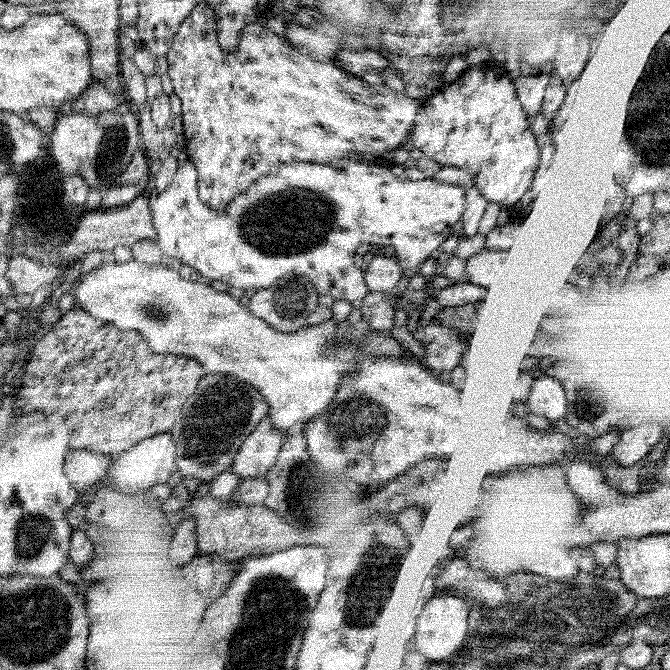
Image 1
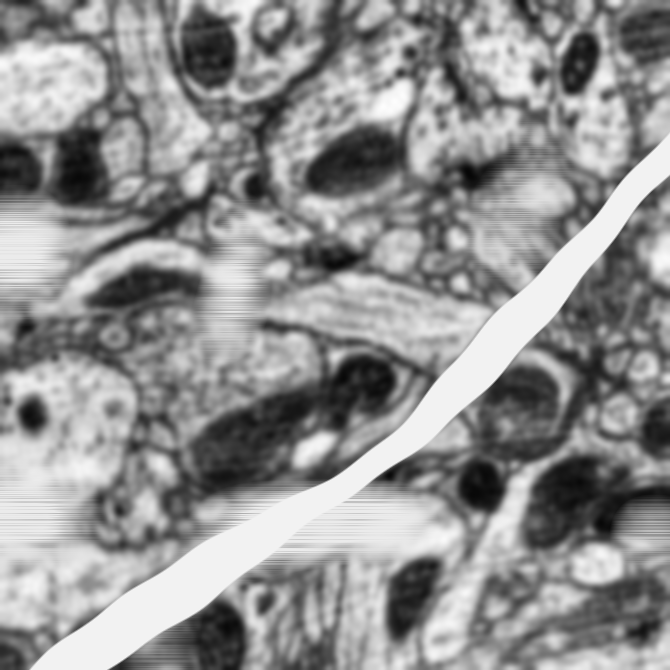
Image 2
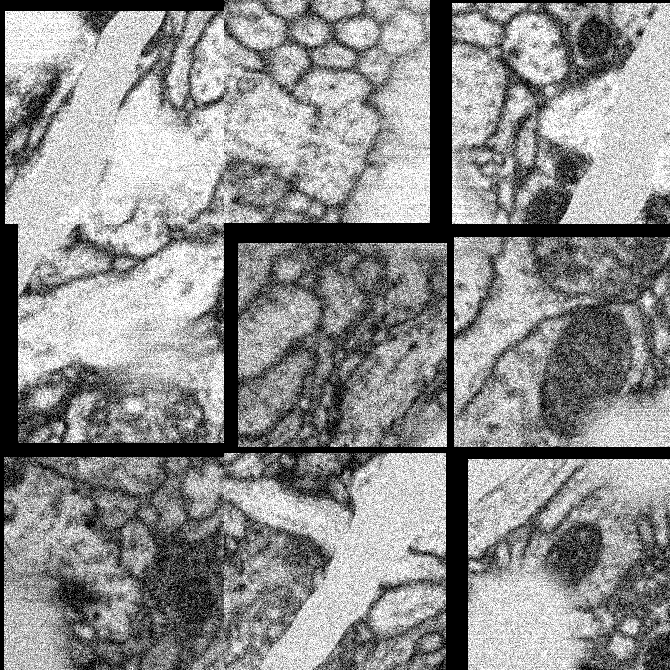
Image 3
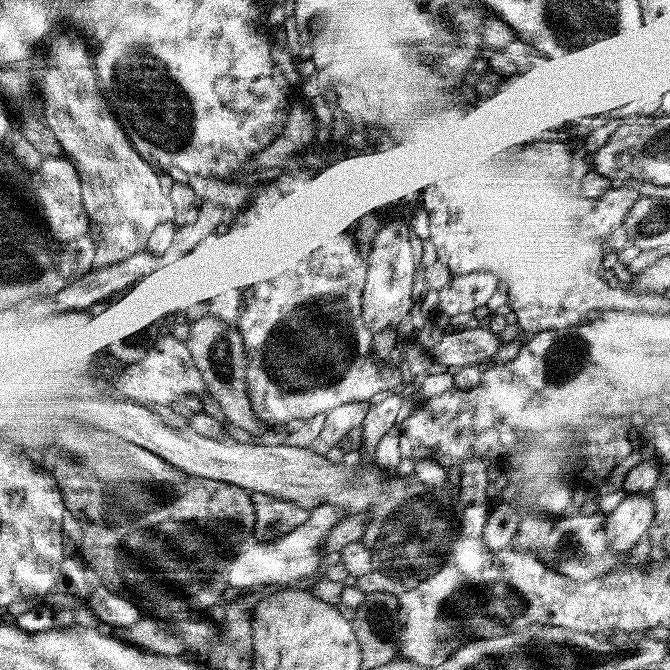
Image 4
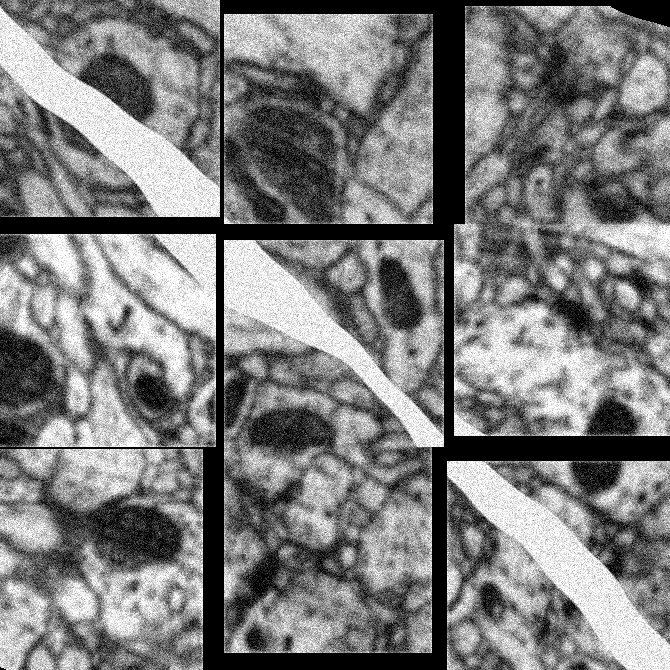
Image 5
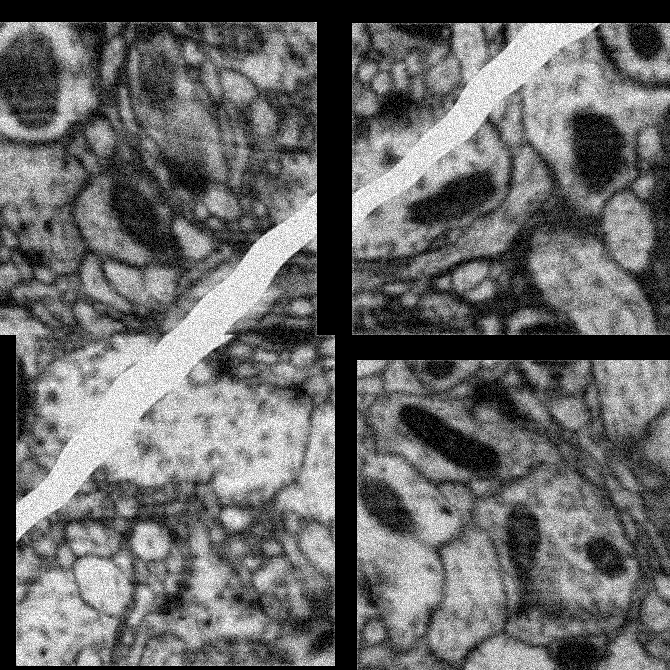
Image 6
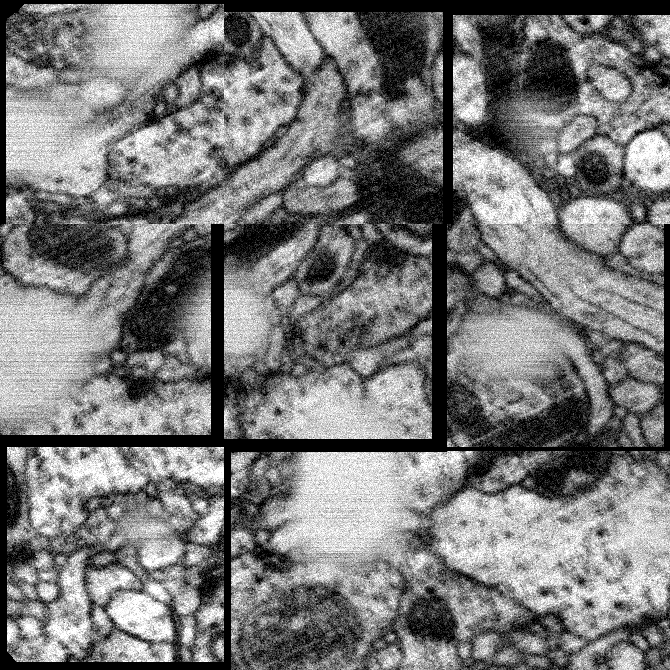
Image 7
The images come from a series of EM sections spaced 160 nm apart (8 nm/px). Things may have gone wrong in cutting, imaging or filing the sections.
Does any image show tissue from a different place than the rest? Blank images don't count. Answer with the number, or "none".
3

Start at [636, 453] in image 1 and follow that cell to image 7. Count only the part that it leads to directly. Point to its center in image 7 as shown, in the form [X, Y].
[135, 613]

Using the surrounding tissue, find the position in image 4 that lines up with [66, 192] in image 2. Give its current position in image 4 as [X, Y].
[23, 242]

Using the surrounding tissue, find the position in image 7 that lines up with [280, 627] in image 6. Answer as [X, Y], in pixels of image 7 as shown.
[310, 577]

